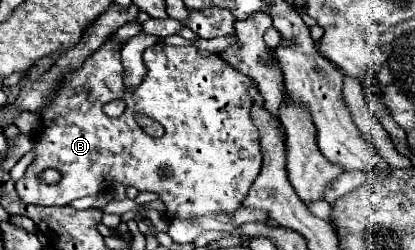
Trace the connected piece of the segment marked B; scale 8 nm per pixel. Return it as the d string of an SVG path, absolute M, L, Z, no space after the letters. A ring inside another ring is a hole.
M110 37L100 49L86 57L76 71L62 79L62 85L56 89L52 99L40 109L42 123L34 133L34 161L28 165L26 175L16 181L16 191L22 201L30 205L68 205L78 197L108 191L112 183L122 181L124 187L132 185L138 191L158 193L166 203L166 213L170 217L214 217L222 209L234 215L262 165L258 133L252 125L248 109L252 105L248 95L252 79L232 69L214 53L196 49L192 45L170 47L162 43L146 49L148 75L134 93L124 93L120 49L122 43ZM112 99L122 99L126 103L126 111L118 119L112 119L102 111L102 107ZM136 113L144 113L162 123L166 129L162 139L146 135L134 121ZM48 167L62 173L62 181L58 185L42 185L38 181L38 175Z

